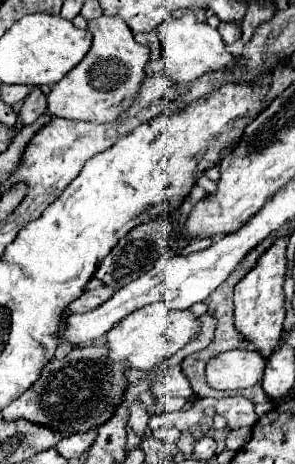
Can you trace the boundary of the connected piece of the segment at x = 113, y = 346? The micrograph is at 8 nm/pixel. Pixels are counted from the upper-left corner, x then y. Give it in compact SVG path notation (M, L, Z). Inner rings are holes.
M154 302L150 306L144 306L128 314L112 330L108 330L108 334L104 336L104 346L108 348L108 360L126 362L132 368L148 370L158 362L170 358L184 344L188 344L190 338L194 338L194 334L198 332L198 326L200 322L192 312L168 310L164 302Z

